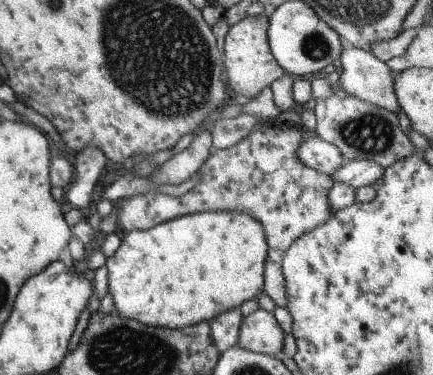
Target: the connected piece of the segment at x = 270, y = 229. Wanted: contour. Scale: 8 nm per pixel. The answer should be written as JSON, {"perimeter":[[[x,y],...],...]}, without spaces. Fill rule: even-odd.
{"perimeter":[[[275,119],[258,122],[236,144],[225,149],[216,149],[210,153],[197,170],[200,179],[184,195],[173,198],[168,194],[151,194],[148,192],[147,194],[139,193],[115,200],[115,225],[119,232],[125,234],[133,230],[143,231],[161,222],[200,211],[248,213],[262,225],[267,244],[267,255],[263,266],[263,290],[276,307],[285,308],[287,300],[283,272],[281,271],[283,254],[299,236],[325,223],[334,214],[329,207],[327,197],[328,191],[334,183],[332,178],[304,166],[296,154],[296,144],[312,136],[314,136],[314,132],[307,131],[301,126],[287,125],[286,123],[278,124],[278,120]]]}

